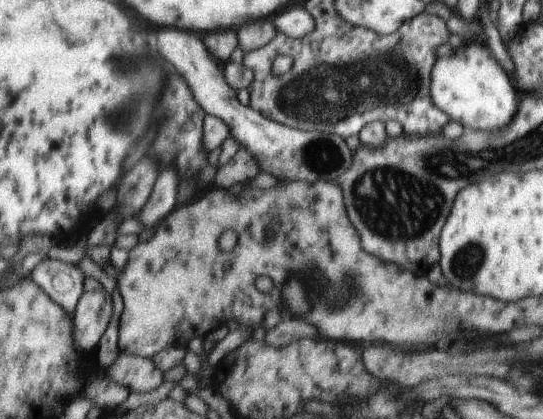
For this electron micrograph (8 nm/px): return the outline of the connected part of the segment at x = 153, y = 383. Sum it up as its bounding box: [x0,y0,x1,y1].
[109,349,165,393]

